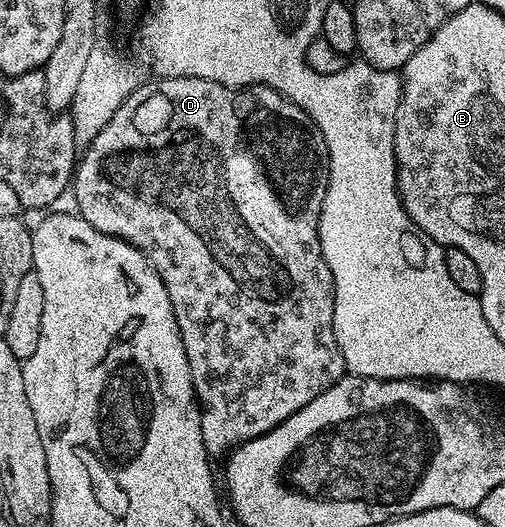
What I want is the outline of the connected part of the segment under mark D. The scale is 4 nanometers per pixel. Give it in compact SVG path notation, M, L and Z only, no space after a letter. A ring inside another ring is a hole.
M161 77L148 80L128 95L125 103L121 103L121 107L117 107L113 119L109 119L109 123L105 123L105 127L101 127L101 131L97 131L97 135L82 150L75 167L73 188L77 199L77 207L79 208L78 216L86 219L93 227L97 227L97 231L101 231L105 235L120 237L125 243L140 249L149 259L151 266L157 271L157 275L161 275L161 283L165 283L165 291L169 291L173 315L177 319L177 327L183 340L185 355L189 359L191 378L195 388L195 400L199 403L199 414L201 415L201 439L205 443L208 454L230 454L231 450L238 445L244 445L247 441L252 441L269 431L273 431L278 425L285 423L285 419L289 419L289 415L301 411L301 407L305 407L305 403L313 403L313 399L317 399L317 395L321 395L321 391L331 389L333 383L337 383L347 373L347 364L341 355L341 347L337 347L337 335L333 331L335 284L333 283L333 275L329 271L329 263L325 263L323 258L321 243L319 242L319 220L323 210L325 191L327 190L327 162L325 160L323 137L319 134L319 126L315 124L314 119L304 109L282 97L277 90L269 88L268 85L232 87L221 83L213 83L209 79L197 79L196 77Z

